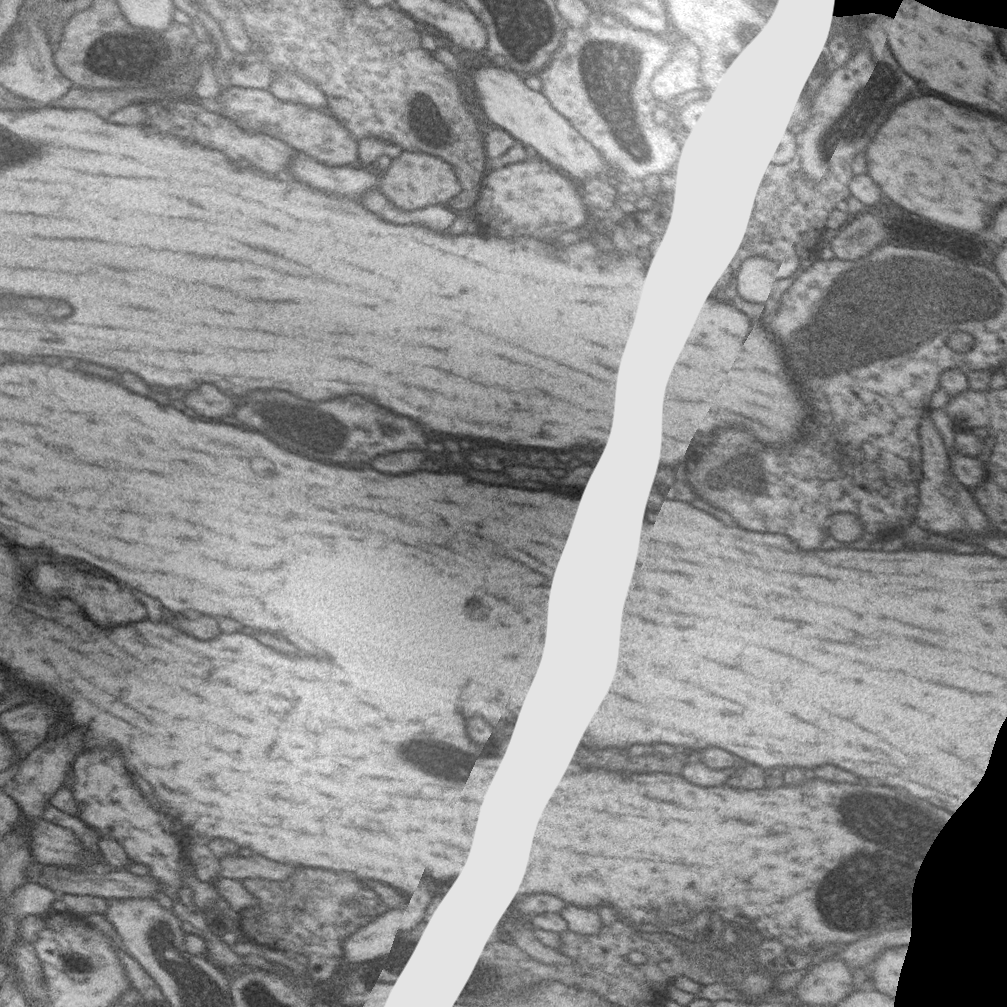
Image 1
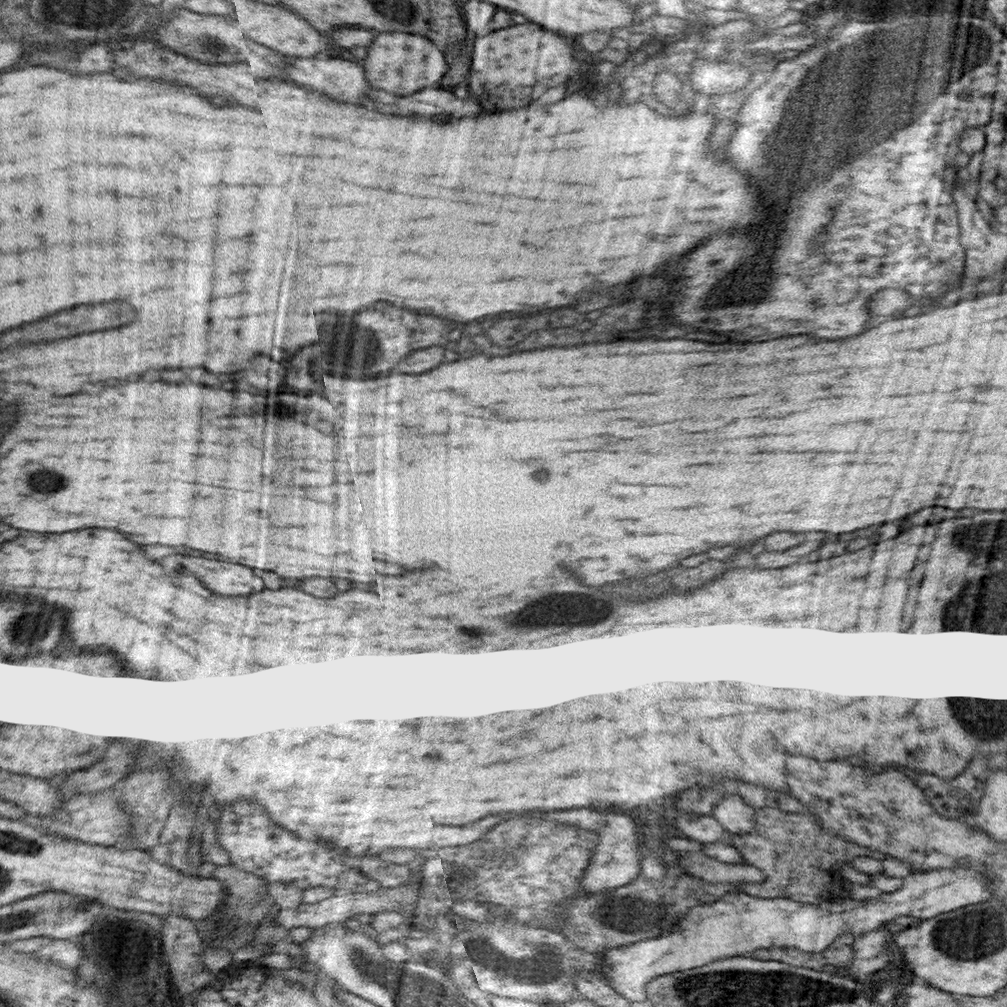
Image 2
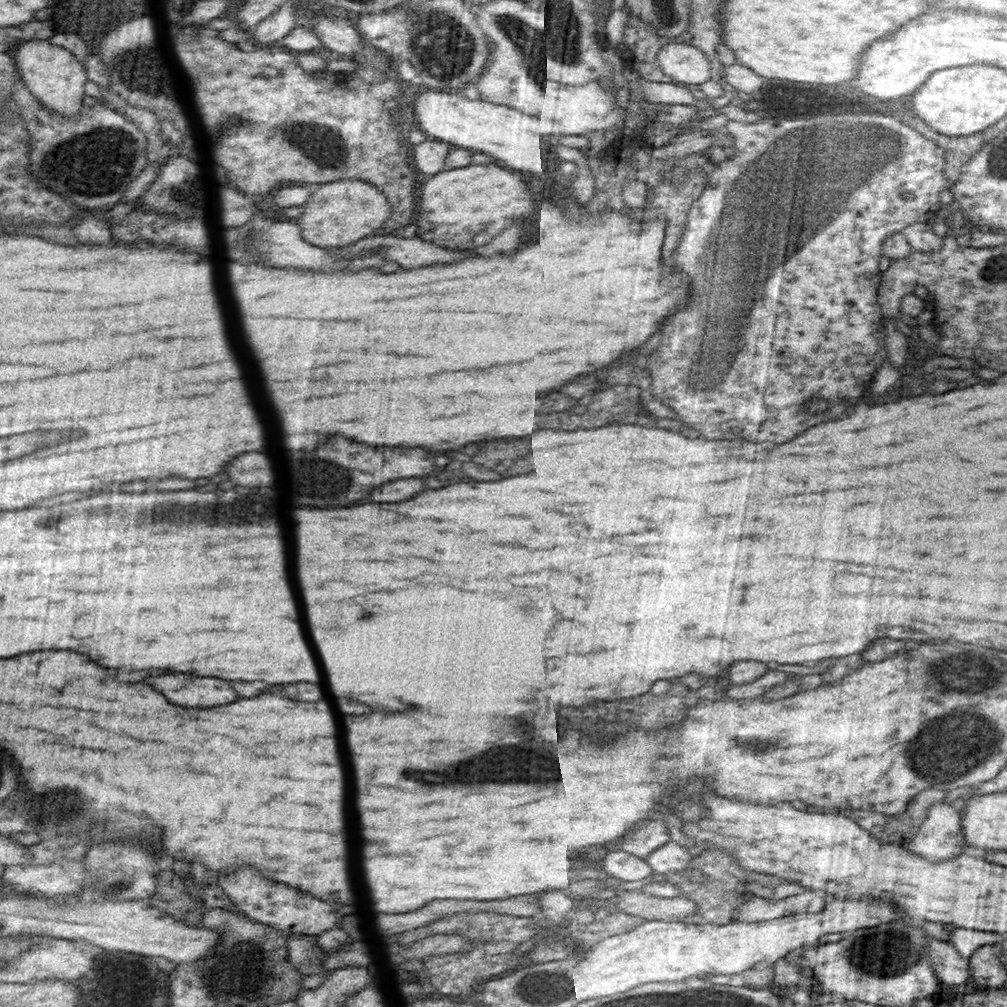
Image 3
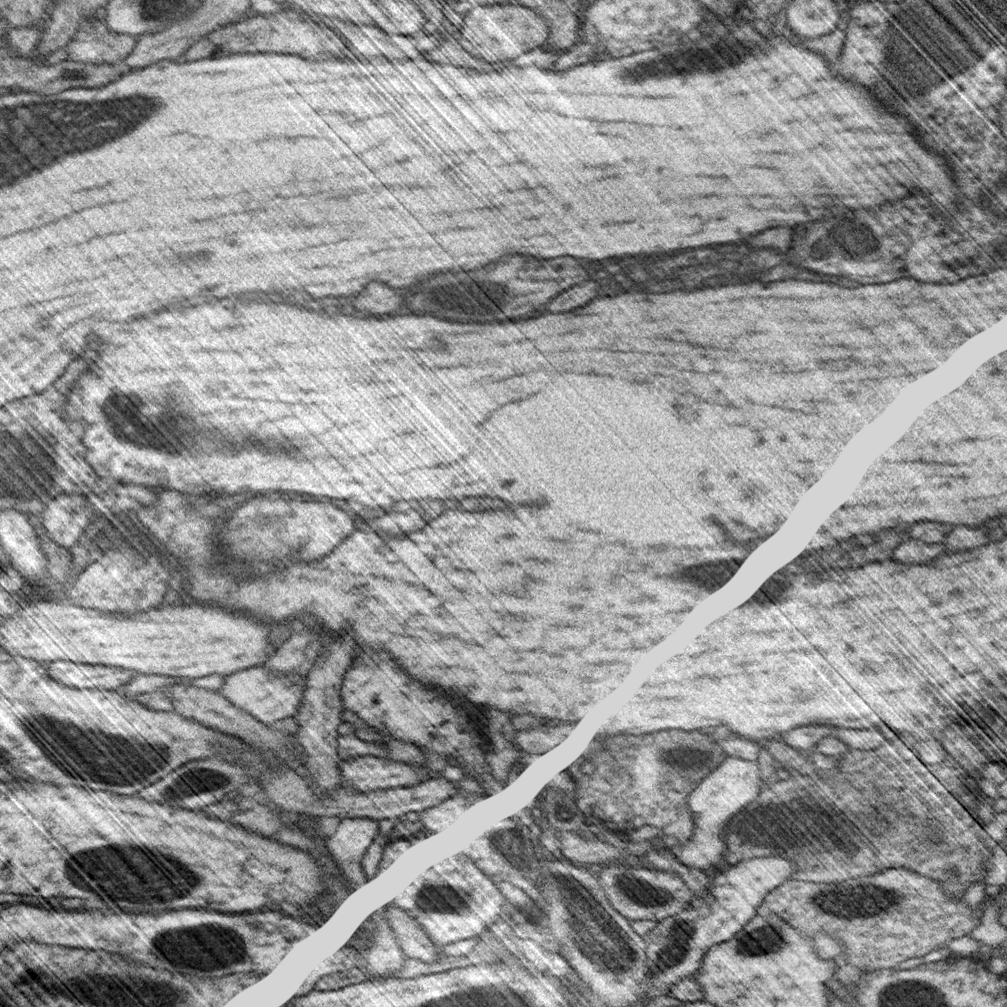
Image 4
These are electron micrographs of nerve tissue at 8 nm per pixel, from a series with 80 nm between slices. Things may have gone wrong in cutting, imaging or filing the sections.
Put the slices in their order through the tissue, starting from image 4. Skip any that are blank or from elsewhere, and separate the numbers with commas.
4, 1, 2, 3

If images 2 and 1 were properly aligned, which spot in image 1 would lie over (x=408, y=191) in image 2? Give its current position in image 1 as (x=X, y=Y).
(x=396, y=300)

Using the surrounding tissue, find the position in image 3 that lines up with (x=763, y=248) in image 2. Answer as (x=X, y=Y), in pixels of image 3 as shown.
(x=716, y=342)

